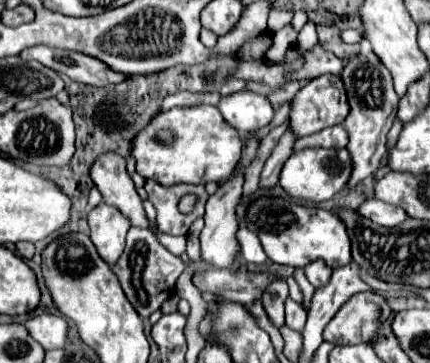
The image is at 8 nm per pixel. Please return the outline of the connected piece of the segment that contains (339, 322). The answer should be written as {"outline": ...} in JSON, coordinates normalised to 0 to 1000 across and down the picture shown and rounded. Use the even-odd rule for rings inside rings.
{"outline":[[[828,807],[795,840],[758,901],[753,939],[777,950],[823,950],[860,939],[879,917],[879,884],[898,824],[879,807]]]}

